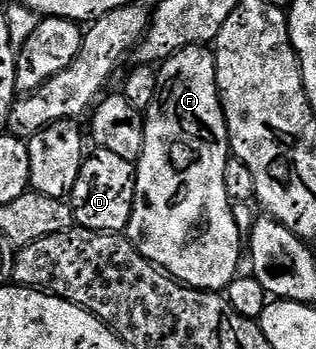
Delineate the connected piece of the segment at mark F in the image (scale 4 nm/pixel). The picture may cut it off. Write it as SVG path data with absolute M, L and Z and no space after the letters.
M204 46L186 47L176 58L170 57L160 64L156 81L156 95L143 111L145 136L141 158L135 164L137 184L127 238L144 259L178 283L196 291L221 293L239 274L237 266L243 263L243 236L236 228L223 183L224 166L231 158L231 148L221 97L217 94L217 66Z

